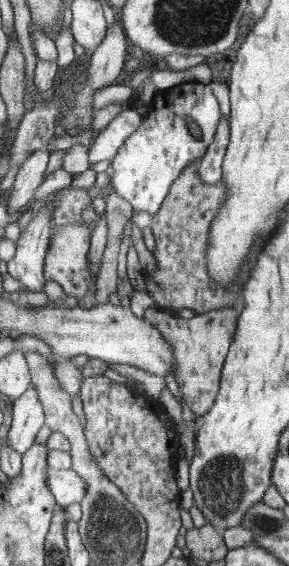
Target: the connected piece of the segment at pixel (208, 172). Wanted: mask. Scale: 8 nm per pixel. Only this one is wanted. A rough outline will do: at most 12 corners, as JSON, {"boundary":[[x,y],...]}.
{"boundary":[[230,115],[222,116],[215,142],[200,163],[204,184],[223,178]]}

